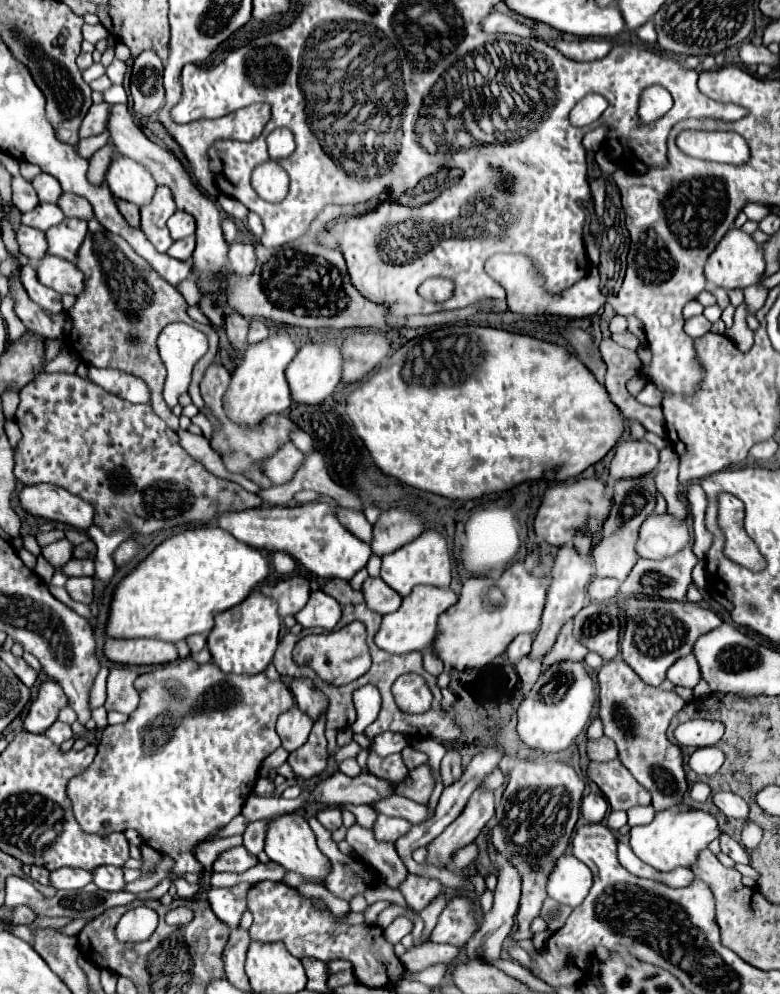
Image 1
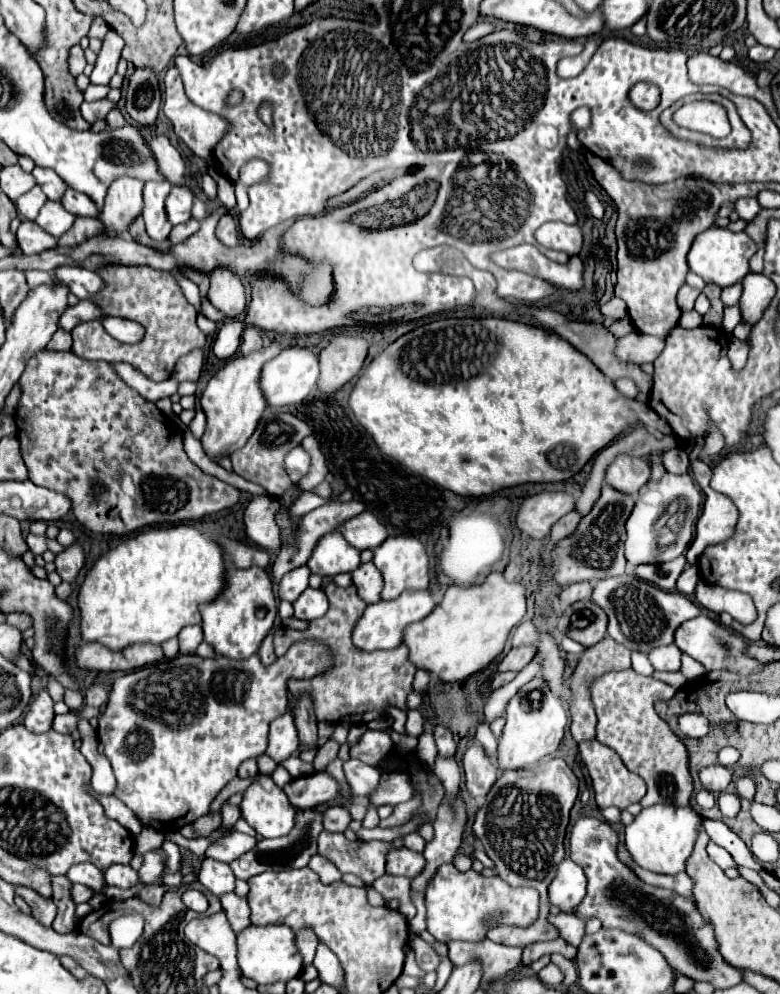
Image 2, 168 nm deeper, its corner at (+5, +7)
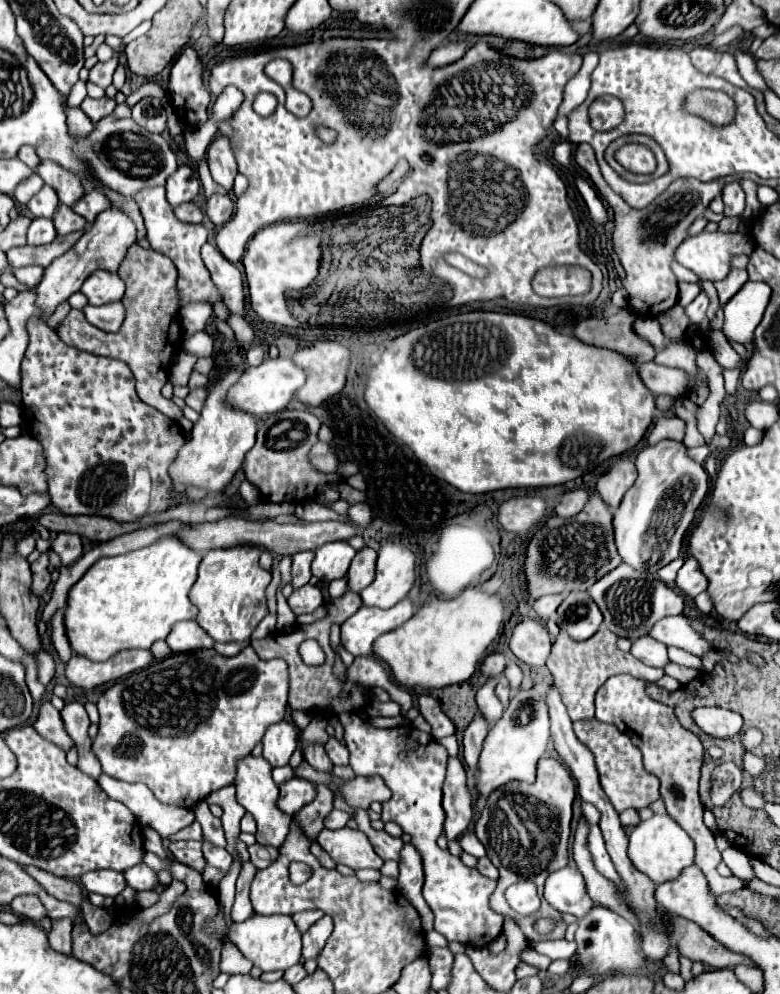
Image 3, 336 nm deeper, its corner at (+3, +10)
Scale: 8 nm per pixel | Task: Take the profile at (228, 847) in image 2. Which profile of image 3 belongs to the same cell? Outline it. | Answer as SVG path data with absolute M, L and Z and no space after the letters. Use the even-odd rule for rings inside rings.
M199 802L193 812L195 812L197 822L199 822L201 828L203 828L203 838L209 840L209 842L211 842L213 846L217 846L217 848L225 848L225 846L227 846L227 840L225 840L225 836L223 836L221 820L215 818L215 816L209 812L207 802Z

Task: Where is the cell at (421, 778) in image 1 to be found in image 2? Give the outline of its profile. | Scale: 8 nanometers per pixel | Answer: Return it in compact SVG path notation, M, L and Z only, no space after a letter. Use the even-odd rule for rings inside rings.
M381 773L379 785L375 787L375 791L369 793L369 803L371 805L399 805L405 803L413 797L413 787L411 787L411 779L405 773Z

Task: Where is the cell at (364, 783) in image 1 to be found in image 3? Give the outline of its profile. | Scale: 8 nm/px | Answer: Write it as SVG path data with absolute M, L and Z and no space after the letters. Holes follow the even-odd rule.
M291 778L287 782L283 782L279 786L281 794L279 794L279 808L287 814L295 814L299 812L299 808L303 808L305 804L309 804L311 800L315 800L317 796L317 786L305 778Z

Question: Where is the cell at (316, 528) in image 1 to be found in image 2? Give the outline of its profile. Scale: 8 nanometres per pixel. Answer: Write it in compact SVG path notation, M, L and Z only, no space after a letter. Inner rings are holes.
M331 531L319 539L307 567L321 577L335 577L339 573L351 573L361 565L359 551L345 543L337 531Z

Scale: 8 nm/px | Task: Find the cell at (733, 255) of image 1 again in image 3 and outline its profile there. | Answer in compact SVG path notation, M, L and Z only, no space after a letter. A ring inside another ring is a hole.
M701 232L697 236L689 236L675 252L675 260L693 270L701 280L723 280L731 272L731 260L739 254L751 254L755 250L755 242L751 240L751 234L743 232Z

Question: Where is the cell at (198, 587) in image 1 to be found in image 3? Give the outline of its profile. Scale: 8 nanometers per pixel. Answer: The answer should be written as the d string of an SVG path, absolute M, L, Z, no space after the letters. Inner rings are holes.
M161 536L147 548L97 560L69 592L65 628L73 650L91 660L107 660L119 650L151 648L153 642L165 640L169 636L175 622L195 620L197 608L189 600L189 590L197 580L201 560L203 552L195 552L177 536Z

